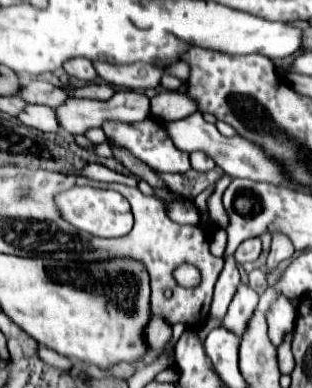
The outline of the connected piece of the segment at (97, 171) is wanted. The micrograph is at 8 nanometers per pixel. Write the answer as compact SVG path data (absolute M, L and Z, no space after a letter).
M98 163L86 165L86 169L80 175L90 177L90 179L96 179L96 181L106 181L106 183L122 183L122 185L128 185L128 187L136 187L138 185L138 179L134 175L126 177L126 175L116 173L116 171L104 167L104 165L98 165Z

